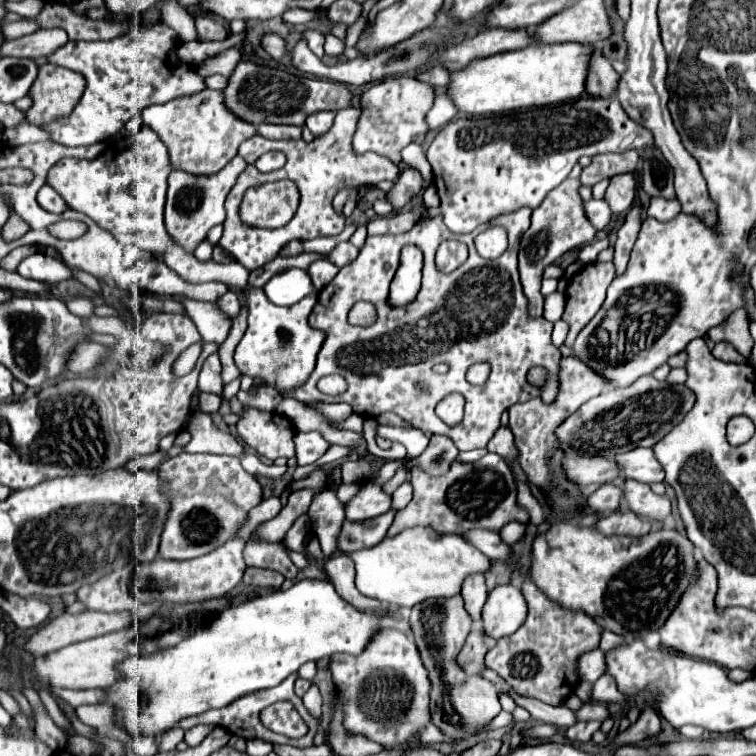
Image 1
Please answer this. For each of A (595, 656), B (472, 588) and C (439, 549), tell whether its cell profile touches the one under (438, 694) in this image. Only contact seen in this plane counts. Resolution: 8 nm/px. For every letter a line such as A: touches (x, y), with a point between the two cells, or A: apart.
A: apart
B: touches (466, 609)
C: touches (434, 598)

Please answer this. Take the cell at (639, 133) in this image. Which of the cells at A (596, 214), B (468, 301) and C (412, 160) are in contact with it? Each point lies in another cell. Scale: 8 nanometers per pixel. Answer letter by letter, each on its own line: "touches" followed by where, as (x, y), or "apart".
A: apart
B: touches (449, 228)
C: touches (429, 163)

